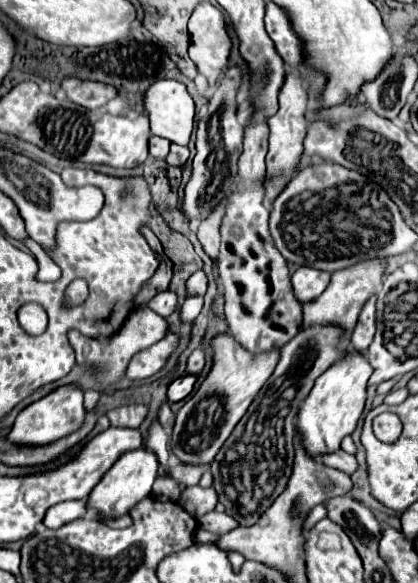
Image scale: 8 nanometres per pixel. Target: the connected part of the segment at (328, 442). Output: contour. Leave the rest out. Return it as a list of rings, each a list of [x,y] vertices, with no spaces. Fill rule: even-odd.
[[[351,350],[347,358],[335,362],[325,374],[317,378],[315,388],[305,398],[297,416],[297,432],[301,436],[301,446],[309,456],[317,460],[323,454],[337,452],[341,448],[341,440],[353,434],[367,400],[367,380],[371,372],[373,370],[367,358]]]

